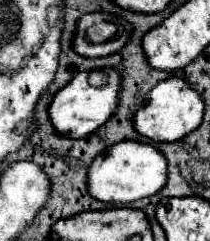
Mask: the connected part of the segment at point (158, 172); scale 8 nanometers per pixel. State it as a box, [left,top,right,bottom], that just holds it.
[86,141,168,203]

